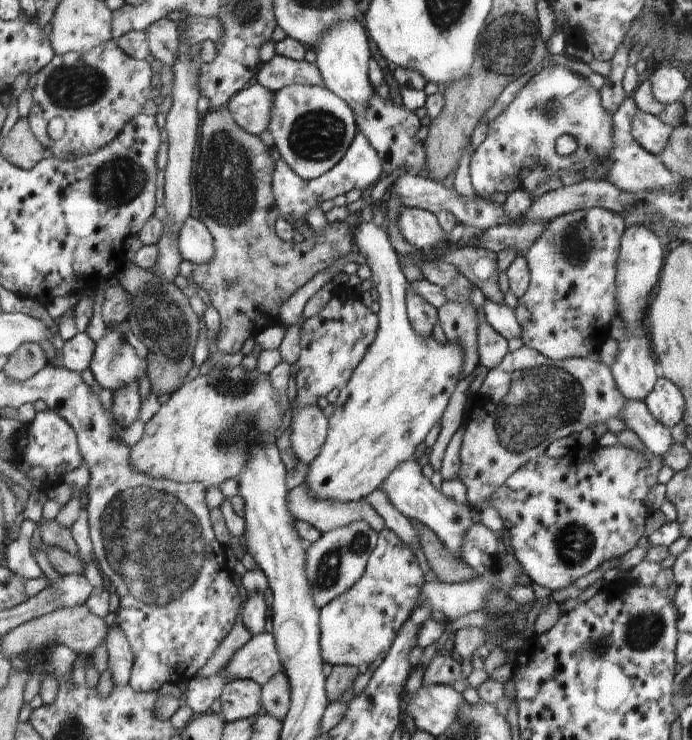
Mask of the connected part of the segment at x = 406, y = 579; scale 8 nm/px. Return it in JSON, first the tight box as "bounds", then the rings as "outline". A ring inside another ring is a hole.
{"bounds":[318,527,424,667],"outline":[[[384,527],[378,533],[377,544],[368,557],[360,580],[344,594],[337,596],[320,609],[321,616],[318,622],[321,624],[321,655],[328,664],[333,667],[336,665],[354,665],[355,667],[360,664],[370,665],[378,656],[382,656],[384,652],[388,653],[398,632],[410,619],[416,600],[420,596],[420,588],[424,586],[424,572],[422,572],[421,564],[418,564],[418,557],[415,554],[392,530]]]}

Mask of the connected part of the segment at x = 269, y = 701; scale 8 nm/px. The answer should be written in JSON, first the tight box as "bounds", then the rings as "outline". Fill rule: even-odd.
{"bounds":[262,672,290,723],"outline":[[[278,672],[262,685],[262,700],[266,713],[282,723],[290,706],[290,683],[284,672]]]}

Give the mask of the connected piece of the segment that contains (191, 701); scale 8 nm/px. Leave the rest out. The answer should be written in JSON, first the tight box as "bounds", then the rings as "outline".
{"bounds":[186,671,225,714],"outline":[[[223,671],[208,678],[191,680],[186,691],[186,706],[190,706],[194,714],[208,712],[214,700],[220,696],[225,683]]]}

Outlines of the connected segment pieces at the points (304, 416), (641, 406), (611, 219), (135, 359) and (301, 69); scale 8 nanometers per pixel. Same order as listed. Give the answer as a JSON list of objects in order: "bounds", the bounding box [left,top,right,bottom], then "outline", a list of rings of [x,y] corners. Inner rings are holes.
[{"bounds":[290,404,328,464],"outline":[[[291,404],[293,415],[290,422],[290,448],[294,452],[294,456],[298,457],[300,462],[310,464],[314,462],[316,456],[320,454],[322,444],[326,442],[328,436],[328,419],[325,414],[322,414],[321,408],[318,406],[304,406],[298,408],[298,404]]]},{"bounds":[619,399,675,456],"outline":[[[626,399],[625,408],[619,418],[644,441],[646,450],[654,456],[664,456],[670,446],[675,444],[671,429],[653,416],[644,401]]]},{"bounds":[515,207,626,361],"outline":[[[592,207],[588,210],[577,210],[573,213],[557,216],[548,221],[544,232],[542,232],[542,236],[540,236],[524,254],[529,263],[529,275],[532,278],[529,280],[529,290],[526,291],[526,294],[522,296],[522,298],[518,299],[515,313],[521,328],[520,338],[526,347],[542,353],[542,356],[546,356],[546,358],[550,360],[564,360],[577,357],[587,358],[593,361],[599,360],[598,352],[600,352],[600,346],[602,346],[602,342],[608,338],[608,332],[606,332],[606,330],[608,330],[610,322],[618,316],[618,303],[616,300],[617,261],[621,252],[621,239],[624,238],[625,228],[626,224],[624,224],[622,216],[618,216],[618,213],[600,207]]]},{"bounds":[88,328,146,390],"outline":[[[107,328],[103,338],[95,343],[88,369],[101,388],[122,390],[145,375],[146,359],[136,354],[116,328]]]},{"bounds":[257,55,325,93],"outline":[[[280,55],[262,63],[257,80],[260,86],[273,93],[291,84],[325,86],[324,77],[315,63],[292,60]]]}]

